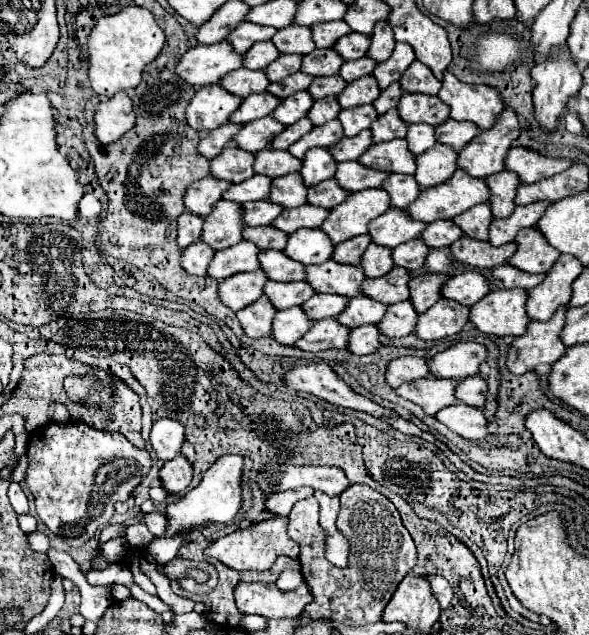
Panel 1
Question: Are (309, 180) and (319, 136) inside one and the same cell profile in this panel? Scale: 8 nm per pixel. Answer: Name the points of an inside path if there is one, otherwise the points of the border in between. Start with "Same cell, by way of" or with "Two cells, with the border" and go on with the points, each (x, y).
Two cells, with the border (302, 160), (304, 158), (304, 155), (307, 154), (307, 152), (309, 150), (312, 150), (313, 148), (329, 149)

